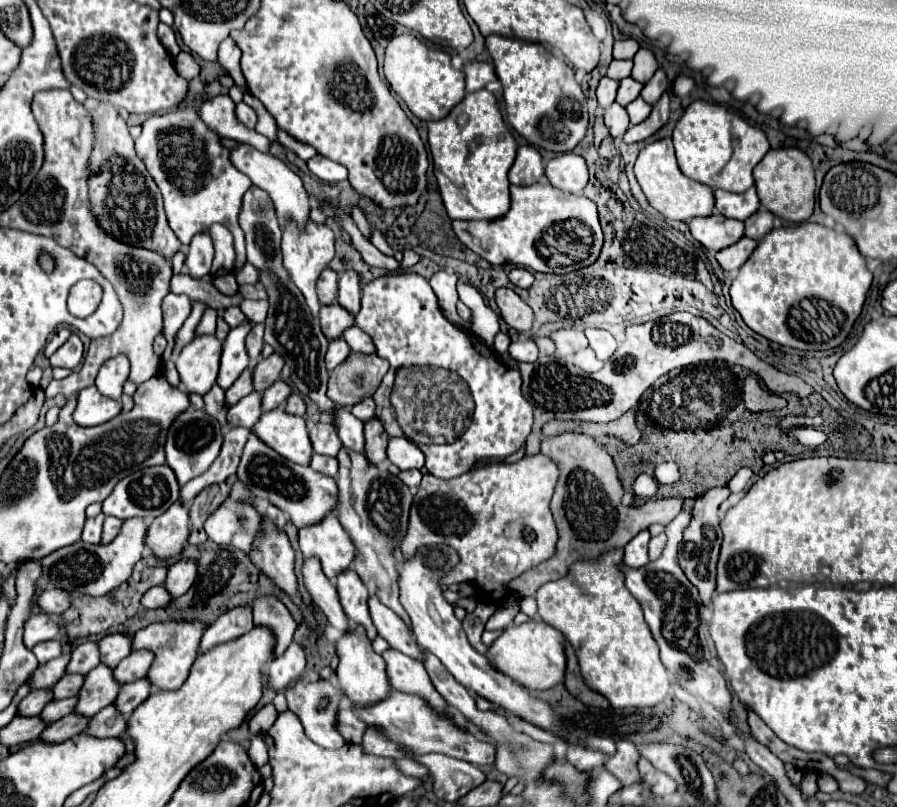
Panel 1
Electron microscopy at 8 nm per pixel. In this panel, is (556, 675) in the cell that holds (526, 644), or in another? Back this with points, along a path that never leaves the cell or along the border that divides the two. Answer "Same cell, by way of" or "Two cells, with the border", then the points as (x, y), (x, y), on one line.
Same cell, by way of (537, 662)

